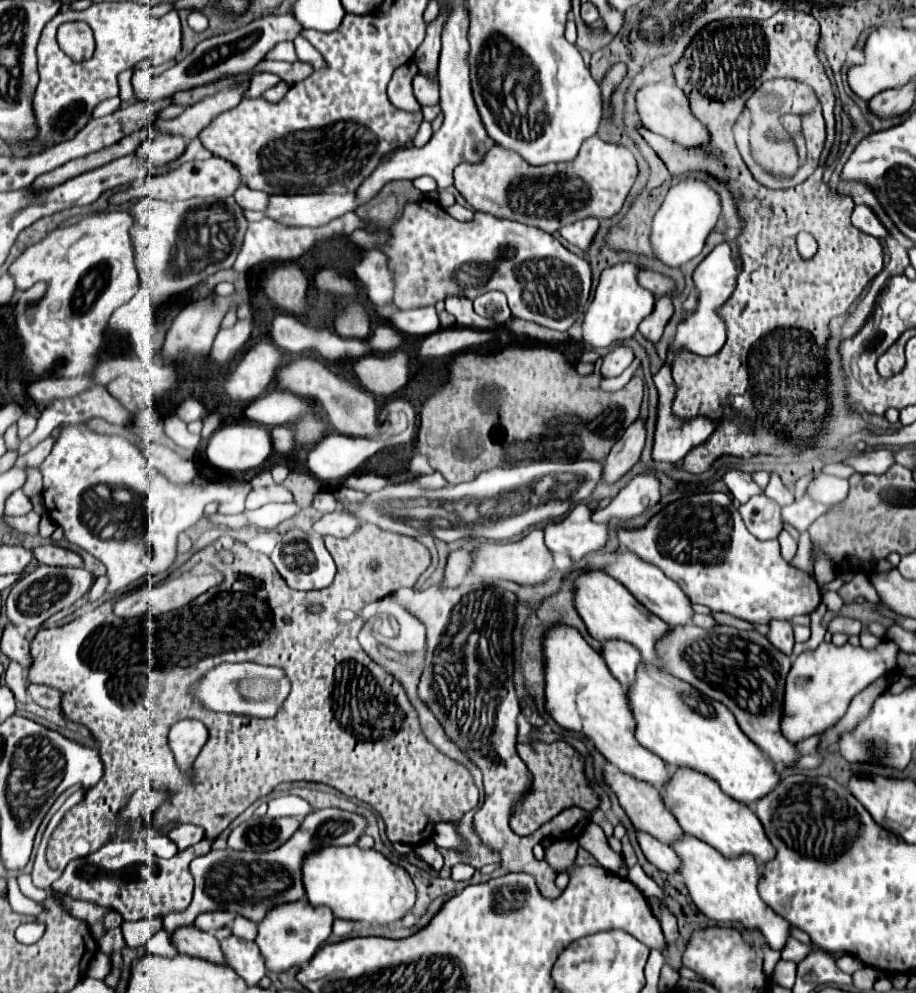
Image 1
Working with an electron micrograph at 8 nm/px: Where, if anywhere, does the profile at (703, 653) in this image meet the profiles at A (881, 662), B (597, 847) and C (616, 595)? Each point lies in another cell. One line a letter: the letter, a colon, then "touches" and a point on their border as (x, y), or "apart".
A: touches (782, 704)
B: apart
C: touches (656, 651)

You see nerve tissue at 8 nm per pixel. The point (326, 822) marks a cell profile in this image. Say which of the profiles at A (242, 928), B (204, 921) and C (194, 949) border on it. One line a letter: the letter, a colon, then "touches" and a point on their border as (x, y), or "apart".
A: touches (246, 918)
B: touches (214, 910)
C: touches (180, 926)

